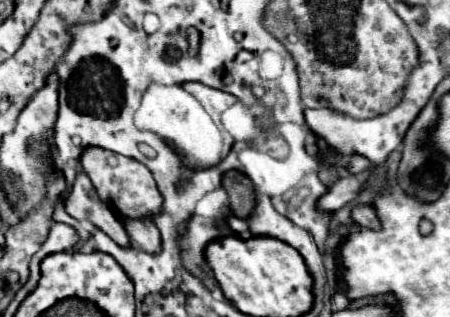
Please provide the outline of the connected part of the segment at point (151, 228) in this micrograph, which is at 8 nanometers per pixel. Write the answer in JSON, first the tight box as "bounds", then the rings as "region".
{"bounds":[124,220,162,254],"region":[[[124,220],[124,226],[132,238],[132,246],[148,254],[158,254],[162,250],[162,238],[152,220]]]}

